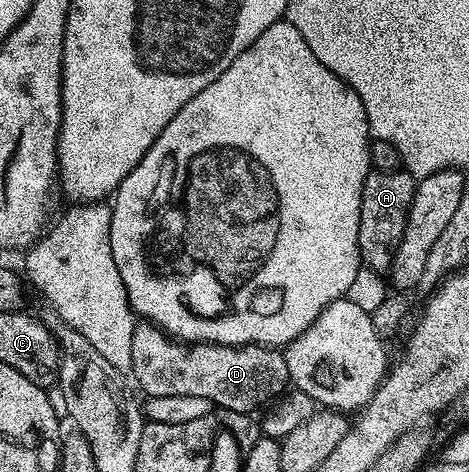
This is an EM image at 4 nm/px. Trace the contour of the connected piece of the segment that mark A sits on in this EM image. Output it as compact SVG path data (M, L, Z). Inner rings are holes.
M405 169L369 170L366 181L362 185L358 217L358 249L363 266L381 273L391 272L392 262L398 253L398 245L402 241L402 233L406 229L406 217L414 201L417 182L418 179Z

